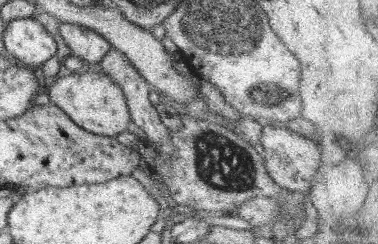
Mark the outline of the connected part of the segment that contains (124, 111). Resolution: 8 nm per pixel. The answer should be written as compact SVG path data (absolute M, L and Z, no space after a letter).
M99 68L87 71L84 74L64 72L50 80L48 96L50 101L60 107L68 117L86 131L94 135L116 137L118 133L132 127L131 115L125 101L122 89L114 83L108 74Z

